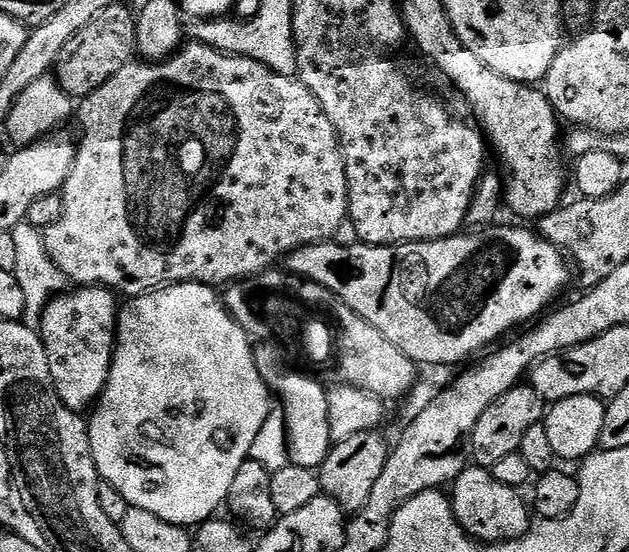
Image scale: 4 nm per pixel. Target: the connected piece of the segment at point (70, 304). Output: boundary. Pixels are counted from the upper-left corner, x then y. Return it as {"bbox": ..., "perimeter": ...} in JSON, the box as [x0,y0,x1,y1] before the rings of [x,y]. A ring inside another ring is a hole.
{"bbox":[38,286,117,414],"perimeter":[[[80,286],[54,296],[40,315],[38,335],[50,362],[56,392],[62,403],[77,414],[83,413],[83,408],[91,409],[95,405],[108,381],[112,369],[112,349],[116,347],[116,300],[117,293],[111,288]]]}

